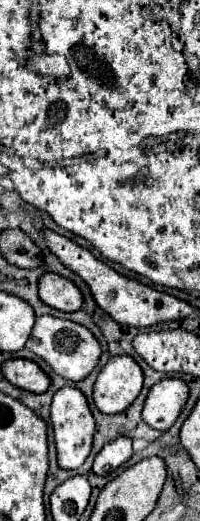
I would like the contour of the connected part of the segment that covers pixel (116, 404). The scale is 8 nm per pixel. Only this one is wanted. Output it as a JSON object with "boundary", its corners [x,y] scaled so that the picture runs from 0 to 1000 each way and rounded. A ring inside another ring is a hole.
{"boundary":[[[565,683],[475,733],[475,779],[515,795],[595,795],[715,745],[715,710],[655,683]]]}

